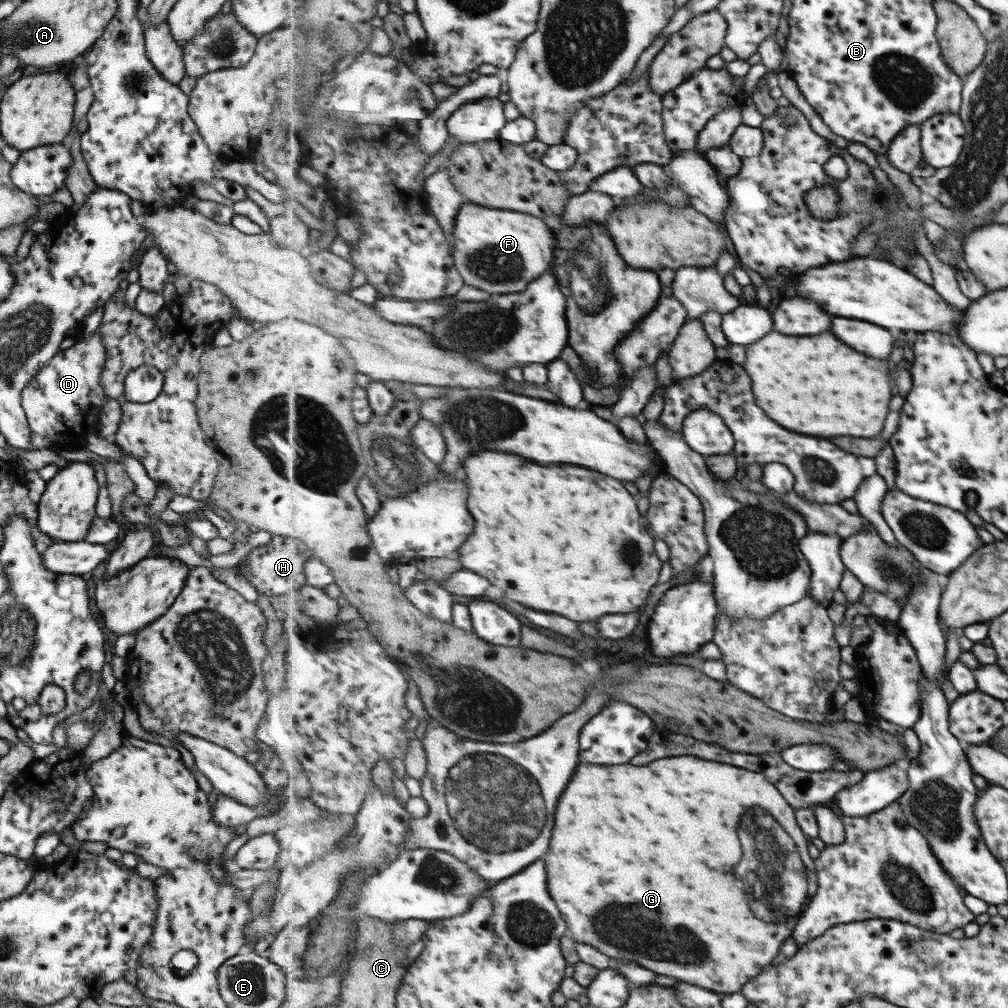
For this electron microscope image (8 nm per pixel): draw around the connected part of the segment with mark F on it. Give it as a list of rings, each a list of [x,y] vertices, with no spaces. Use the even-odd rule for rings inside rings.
[[[466,202],[458,212],[455,227],[453,227],[453,236],[456,241],[456,248],[453,248],[454,261],[466,284],[486,291],[490,295],[525,291],[531,280],[539,278],[555,262],[555,247],[553,246],[556,240],[553,223],[542,217],[533,216],[531,213],[513,209],[489,208]]]

